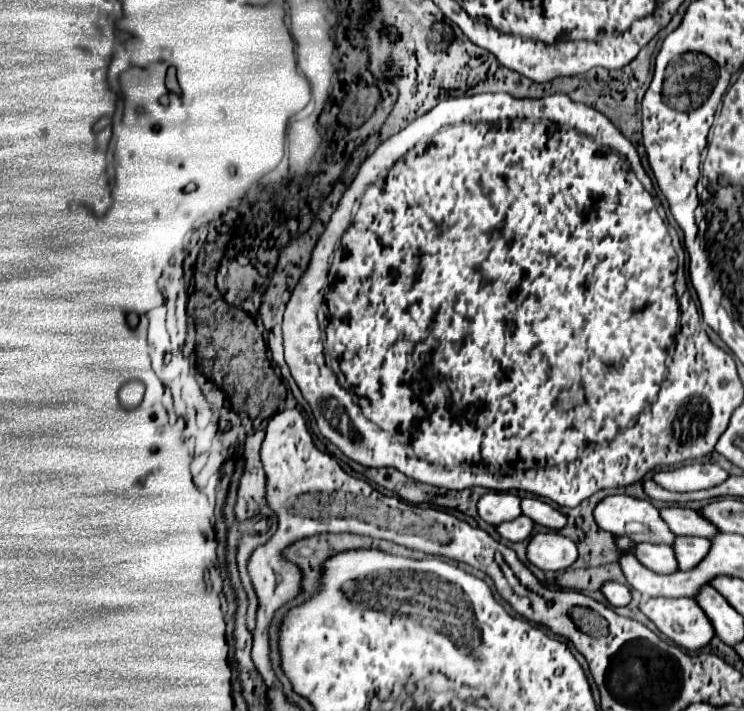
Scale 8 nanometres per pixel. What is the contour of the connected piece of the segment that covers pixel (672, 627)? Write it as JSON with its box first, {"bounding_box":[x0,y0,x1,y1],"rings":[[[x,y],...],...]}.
{"bounding_box":[640,598,714,650],"rings":[[[650,598],[640,610],[680,648],[700,650],[714,638],[712,622],[692,598]]]}

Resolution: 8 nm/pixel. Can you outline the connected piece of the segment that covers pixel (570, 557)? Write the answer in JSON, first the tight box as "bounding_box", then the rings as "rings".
{"bounding_box":[528,532,576,572],"rings":[[[558,532],[536,534],[528,544],[528,560],[544,572],[566,570],[576,562],[576,558],[576,544]]]}

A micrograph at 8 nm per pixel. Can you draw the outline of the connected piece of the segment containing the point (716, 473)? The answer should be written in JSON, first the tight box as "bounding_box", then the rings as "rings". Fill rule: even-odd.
{"bounding_box":[654,464,728,492],"rings":[[[688,464],[676,470],[660,470],[654,474],[656,484],[670,492],[698,492],[720,486],[728,472],[716,464]]]}

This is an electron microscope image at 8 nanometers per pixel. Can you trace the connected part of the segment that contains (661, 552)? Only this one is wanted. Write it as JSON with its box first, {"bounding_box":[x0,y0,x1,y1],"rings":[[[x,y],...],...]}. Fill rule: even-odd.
{"bounding_box":[636,544,678,574],"rings":[[[638,544],[636,558],[640,560],[640,564],[658,574],[670,574],[678,570],[674,548],[666,544]]]}

